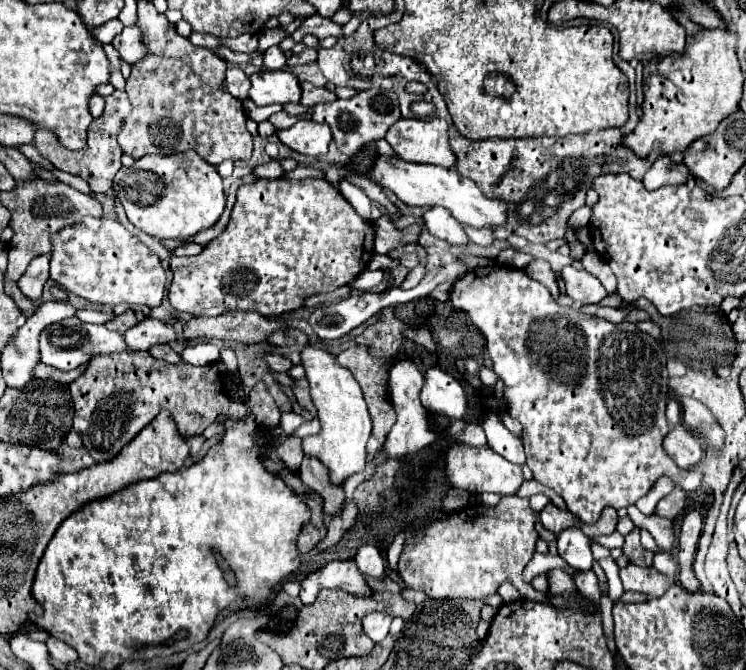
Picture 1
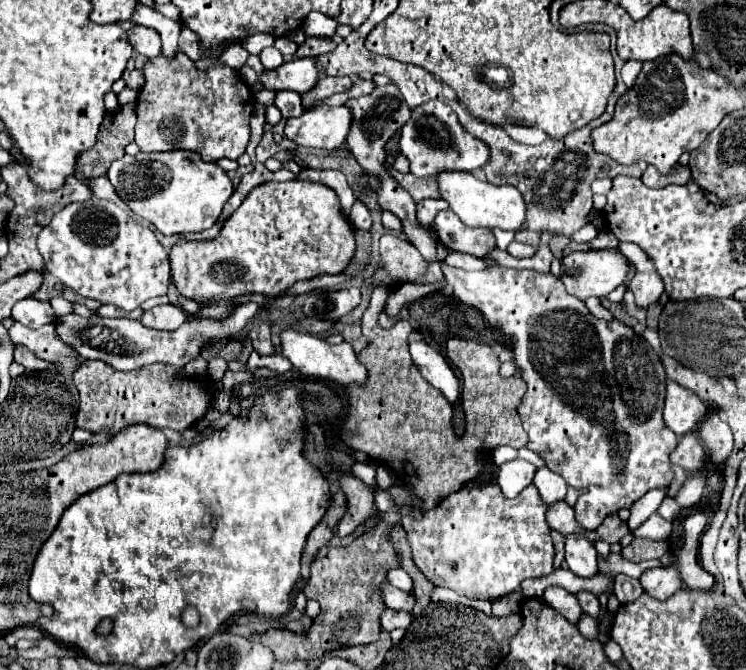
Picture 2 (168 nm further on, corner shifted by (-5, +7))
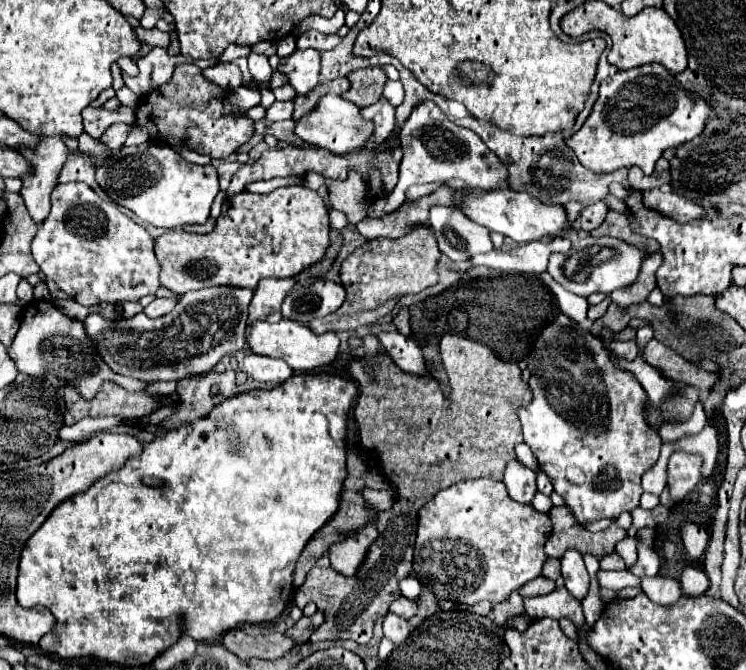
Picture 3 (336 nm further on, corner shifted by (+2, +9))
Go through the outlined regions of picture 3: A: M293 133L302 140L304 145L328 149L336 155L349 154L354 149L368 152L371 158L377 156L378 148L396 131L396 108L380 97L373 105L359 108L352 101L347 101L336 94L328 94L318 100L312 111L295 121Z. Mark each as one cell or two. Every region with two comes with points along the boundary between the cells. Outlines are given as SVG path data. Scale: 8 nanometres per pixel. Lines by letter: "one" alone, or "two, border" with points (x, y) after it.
A: two, border (359, 108), (359, 113), (372, 125), (372, 131), (363, 142), (362, 148)

